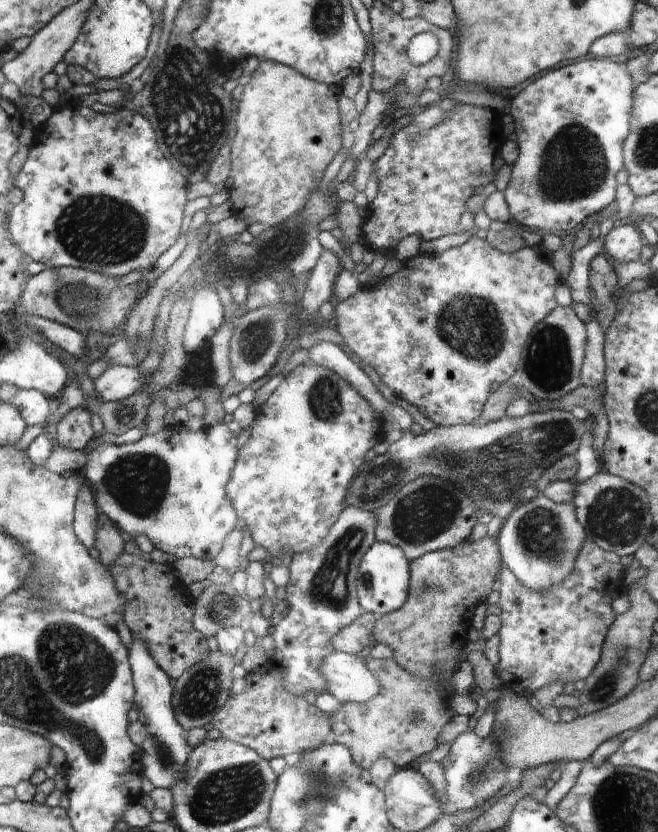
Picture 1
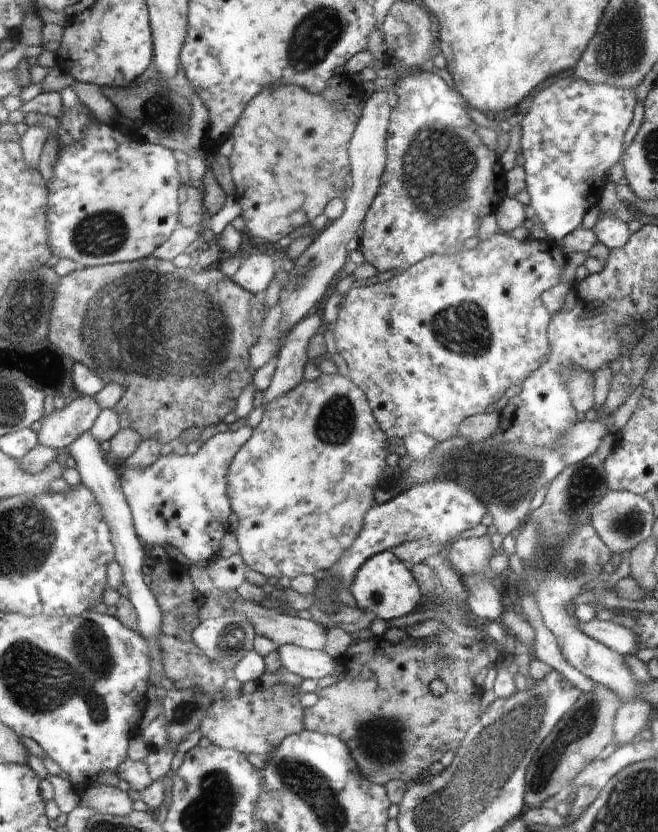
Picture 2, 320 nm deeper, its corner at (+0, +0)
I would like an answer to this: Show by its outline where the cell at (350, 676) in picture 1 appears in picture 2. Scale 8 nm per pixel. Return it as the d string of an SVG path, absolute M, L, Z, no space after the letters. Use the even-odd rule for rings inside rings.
M291 644L279 645L277 649L281 666L298 674L300 678L313 678L319 681L334 671L336 660L323 650L307 649Z

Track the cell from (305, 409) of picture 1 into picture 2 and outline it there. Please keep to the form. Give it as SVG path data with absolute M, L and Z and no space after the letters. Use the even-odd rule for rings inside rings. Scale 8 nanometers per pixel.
M340 374L320 375L313 381L303 379L288 394L274 399L264 407L263 417L259 425L253 429L252 436L246 444L234 455L227 472L227 492L231 502L231 509L238 517L238 527L235 529L235 537L238 543L239 555L247 570L256 570L264 574L266 578L274 576L288 581L298 575L315 575L320 571L327 571L341 559L342 553L352 546L358 533L363 527L363 518L374 502L374 489L380 482L382 473L386 470L386 457L393 446L386 433L378 426L373 417L371 405L357 384L354 384L347 376Z

